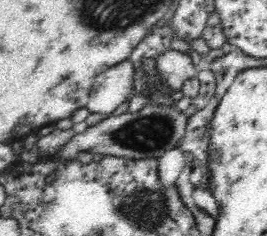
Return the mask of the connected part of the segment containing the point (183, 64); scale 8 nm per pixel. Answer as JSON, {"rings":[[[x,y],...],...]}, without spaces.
{"rings":[[[168,50],[165,54],[158,56],[156,61],[172,87],[180,89],[186,80],[198,77],[197,59],[194,54]]]}

